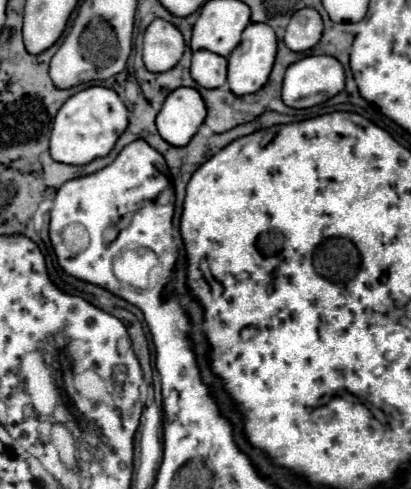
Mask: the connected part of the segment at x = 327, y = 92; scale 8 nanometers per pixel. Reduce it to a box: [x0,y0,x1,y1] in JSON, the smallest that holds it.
[282,56,344,108]

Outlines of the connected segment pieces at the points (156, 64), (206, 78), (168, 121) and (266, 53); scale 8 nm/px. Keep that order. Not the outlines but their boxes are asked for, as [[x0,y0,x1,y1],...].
[[144,18,184,72],[192,50,226,88],[156,88,206,146],[228,24,276,96]]

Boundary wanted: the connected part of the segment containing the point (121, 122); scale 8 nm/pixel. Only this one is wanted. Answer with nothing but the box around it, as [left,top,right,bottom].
[50,86,128,166]

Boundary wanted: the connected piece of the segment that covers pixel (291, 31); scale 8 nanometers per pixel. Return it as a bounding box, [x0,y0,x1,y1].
[284,8,322,52]

